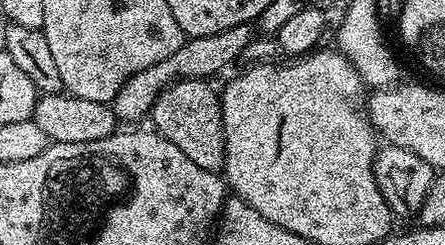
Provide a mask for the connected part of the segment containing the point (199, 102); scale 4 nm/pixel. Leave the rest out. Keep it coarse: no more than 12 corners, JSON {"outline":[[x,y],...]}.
{"outline":[[177,80],[153,102],[154,131],[201,170],[223,172],[223,101]]}

